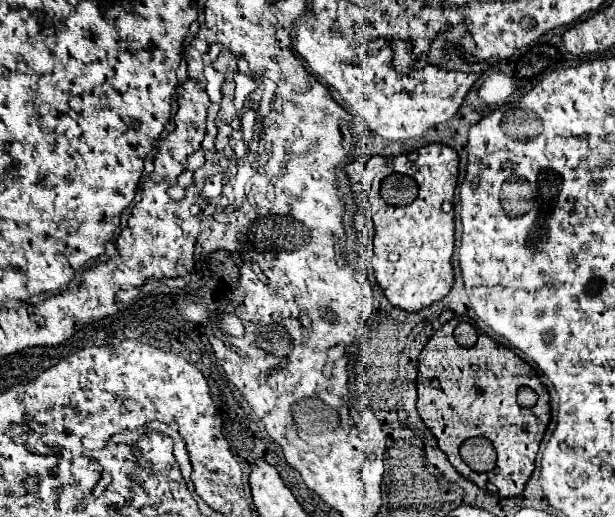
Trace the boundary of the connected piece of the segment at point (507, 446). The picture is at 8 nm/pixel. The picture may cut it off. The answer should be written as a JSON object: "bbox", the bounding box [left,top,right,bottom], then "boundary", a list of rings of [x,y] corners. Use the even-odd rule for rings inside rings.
{"bbox":[418,320,550,496],"boundary":[[[454,320],[446,322],[426,342],[418,360],[418,374],[432,374],[432,386],[440,386],[440,394],[444,394],[440,402],[444,402],[448,410],[460,410],[460,422],[464,422],[464,438],[484,436],[490,442],[494,442],[494,448],[498,452],[496,464],[510,464],[508,470],[510,474],[508,488],[512,488],[510,496],[518,496],[524,490],[526,480],[534,472],[534,458],[538,450],[532,450],[532,454],[528,454],[528,446],[524,446],[524,430],[528,430],[528,410],[518,406],[516,390],[520,386],[530,386],[538,394],[536,422],[540,422],[540,426],[548,426],[550,422],[548,390],[544,384],[540,384],[536,372],[528,368],[526,362],[516,360],[508,350],[500,348],[486,334],[478,336],[476,346],[462,348],[452,336],[454,326],[456,326]],[[504,374],[512,374],[512,382],[508,382]]]}

